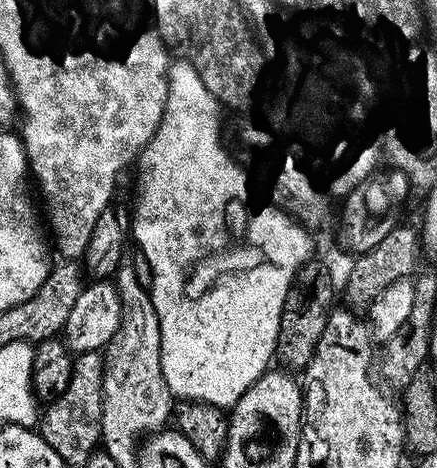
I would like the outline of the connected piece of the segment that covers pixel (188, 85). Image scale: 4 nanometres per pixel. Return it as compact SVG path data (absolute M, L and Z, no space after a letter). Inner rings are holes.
M179 58L171 66L169 76L168 97L162 120L156 133L150 138L150 143L143 148L140 162L137 164L137 167L139 166L138 204L132 207L132 239L133 242L138 242L136 243L137 250L144 253L152 267L152 285L148 290L160 321L160 365L164 369L164 381L168 385L171 396L182 401L211 403L217 407L229 409L268 370L271 366L270 358L272 360L275 358L284 297L288 297L288 289L294 282L299 267L311 258L310 243L306 237L308 231L285 211L273 205L257 207L254 204L254 199L250 196L250 183L246 180L247 172L236 162L227 144L226 147L222 144L222 119L218 116L220 104L214 98L213 93L204 87L204 83L197 75L197 69L188 60Z

